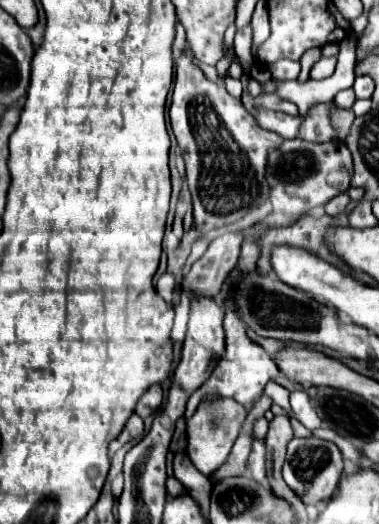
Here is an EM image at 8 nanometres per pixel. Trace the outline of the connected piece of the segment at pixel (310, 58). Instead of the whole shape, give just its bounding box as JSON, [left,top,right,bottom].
[298,48,322,82]

